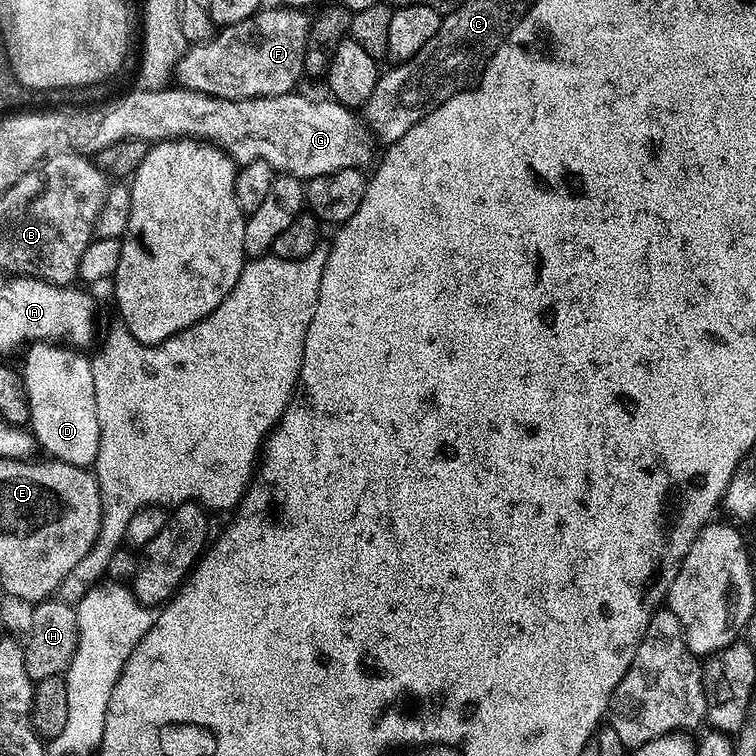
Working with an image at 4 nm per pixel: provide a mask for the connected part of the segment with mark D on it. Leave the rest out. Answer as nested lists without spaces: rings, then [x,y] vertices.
[[[32,342],[27,345],[28,353],[24,356],[24,372],[22,371],[22,383],[24,392],[28,395],[28,405],[30,406],[30,431],[35,443],[45,448],[47,455],[53,461],[59,462],[64,466],[73,468],[88,468],[95,465],[96,455],[100,449],[100,431],[98,430],[98,406],[94,402],[94,374],[92,373],[92,362],[87,355],[83,356],[83,351],[77,350],[72,346],[65,346],[60,342]]]

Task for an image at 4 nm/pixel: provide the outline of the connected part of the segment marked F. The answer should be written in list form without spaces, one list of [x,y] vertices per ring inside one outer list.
[[[264,6],[236,25],[221,27],[212,39],[191,45],[177,61],[175,83],[227,100],[289,95],[304,76],[304,51],[310,27],[307,14],[299,8]]]

